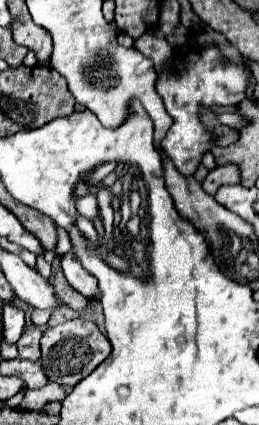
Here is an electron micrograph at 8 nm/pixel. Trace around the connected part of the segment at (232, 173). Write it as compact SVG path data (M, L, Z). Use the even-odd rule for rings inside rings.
M224 164L224 166L218 166L216 170L208 172L202 188L208 194L214 194L218 190L218 186L222 186L222 184L238 184L238 182L240 182L240 168L236 164Z

